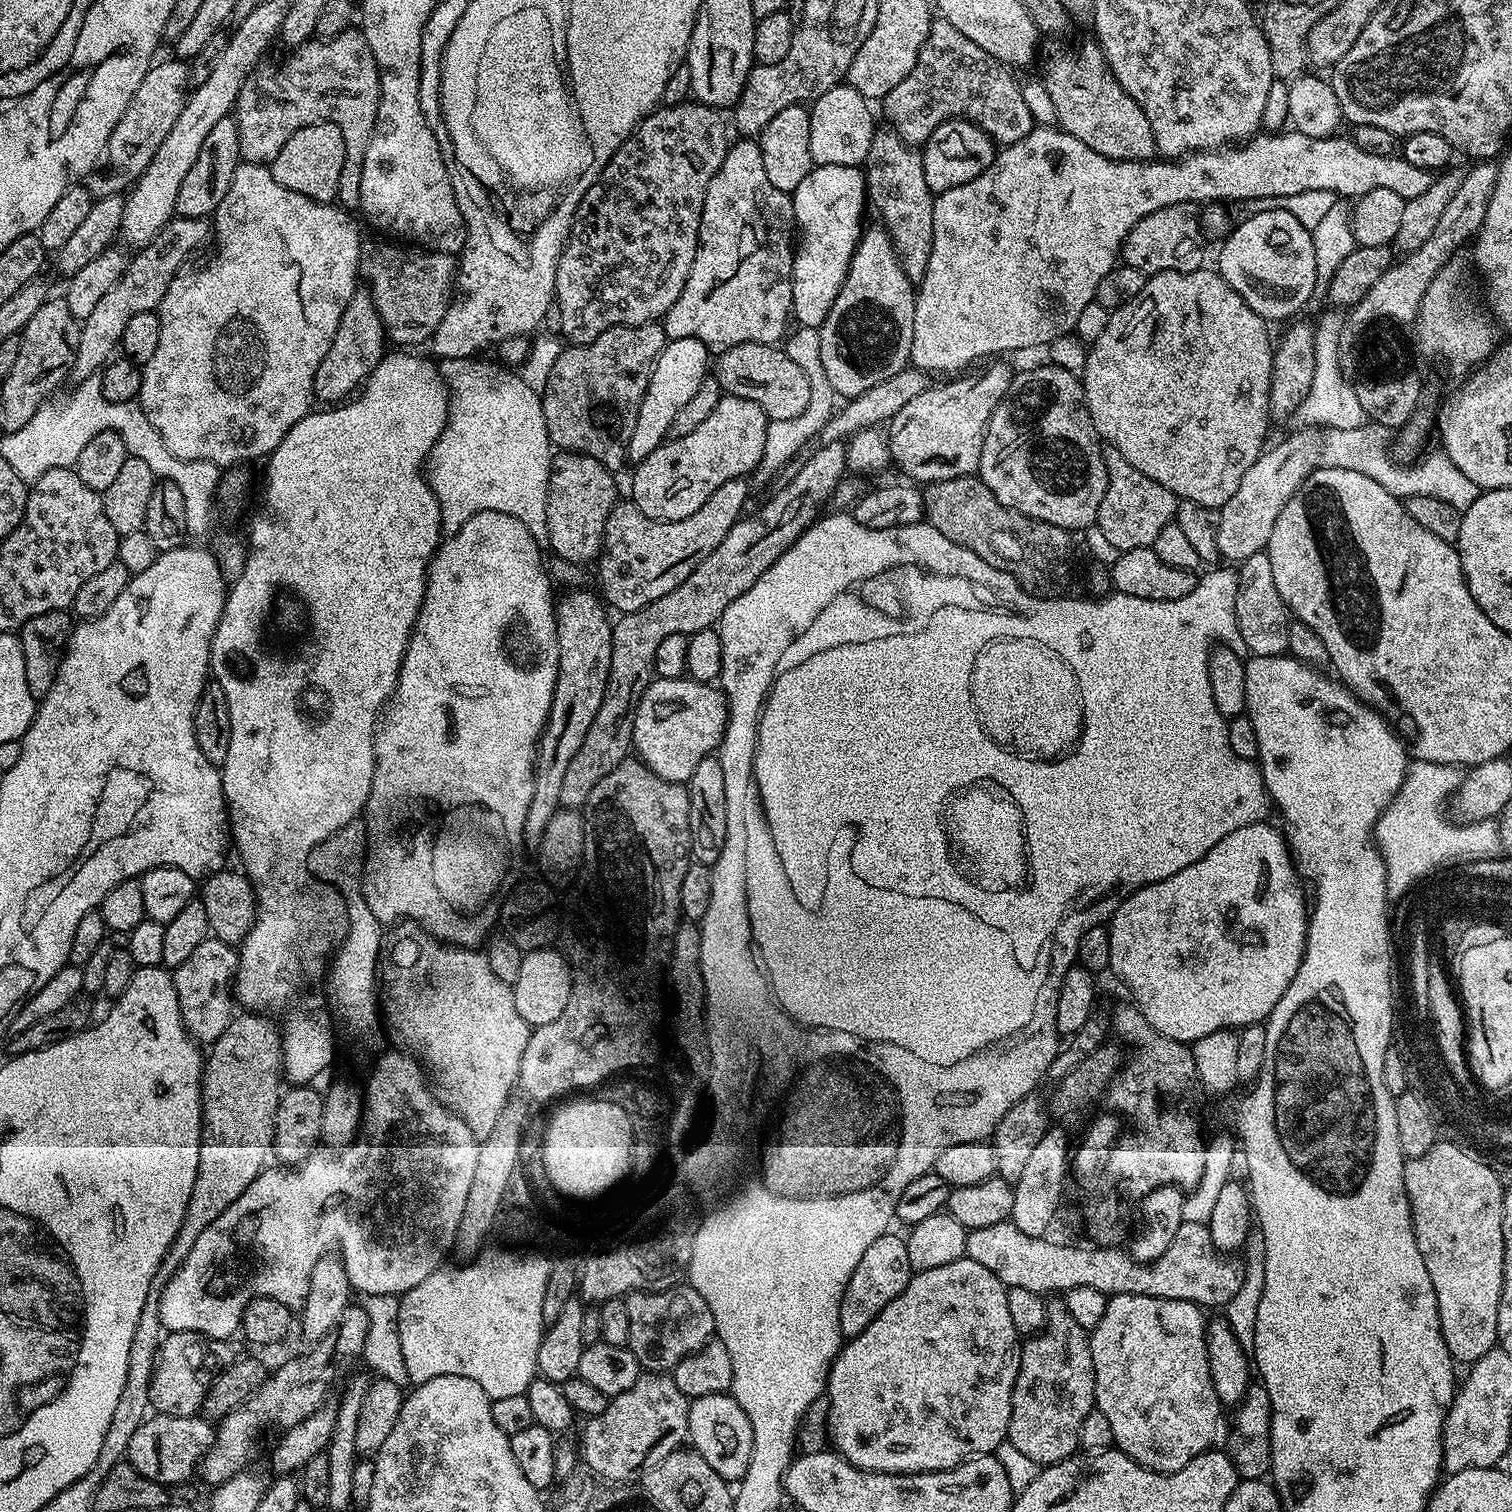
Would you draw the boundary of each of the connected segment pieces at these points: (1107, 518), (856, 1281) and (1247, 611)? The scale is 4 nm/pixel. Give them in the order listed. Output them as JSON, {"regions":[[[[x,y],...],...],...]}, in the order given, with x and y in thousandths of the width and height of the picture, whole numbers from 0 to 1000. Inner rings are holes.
{"regions":[[[[730,296],[730,308],[733,321],[729,335],[726,335],[724,347],[741,366],[762,362],[763,356],[766,356],[771,348],[777,345],[778,328],[771,324],[771,321],[763,319],[763,316],[758,316],[755,311],[750,311],[750,308],[747,308],[738,296]]],[[[588,813],[585,817],[578,819],[575,821],[573,829],[570,829],[570,835],[565,840],[562,848],[558,854],[558,858],[556,862],[556,882],[556,884],[563,885],[570,882],[597,853],[603,847],[604,843],[602,837],[602,827],[601,821],[597,817],[592,817],[592,814]]],[[[838,364],[827,366],[827,369],[819,371],[817,378],[817,413],[821,425],[824,425],[828,434],[849,434],[852,431],[852,414],[853,405],[843,388],[843,376],[840,374]]]]}

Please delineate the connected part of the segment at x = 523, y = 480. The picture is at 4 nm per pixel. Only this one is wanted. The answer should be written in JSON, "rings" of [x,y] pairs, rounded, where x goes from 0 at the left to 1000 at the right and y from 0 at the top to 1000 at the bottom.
{"rings":[[[292,237],[290,241],[296,255],[296,278],[283,301],[282,317],[290,329],[292,350],[296,353],[302,352],[313,340],[327,337],[343,343],[355,358],[362,358],[361,335],[366,294],[361,284],[358,260],[341,247],[343,245],[317,237]]]}

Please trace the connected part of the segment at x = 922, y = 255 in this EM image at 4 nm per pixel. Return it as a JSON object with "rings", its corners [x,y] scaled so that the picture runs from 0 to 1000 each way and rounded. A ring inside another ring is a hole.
{"rings":[[[589,83],[580,84],[575,94],[575,102],[572,104],[573,130],[579,134],[584,150],[590,157],[590,162],[595,171],[599,181],[607,187],[612,181],[615,173],[615,165],[618,160],[618,128],[612,123],[612,112],[610,110],[610,103],[601,95]]]}

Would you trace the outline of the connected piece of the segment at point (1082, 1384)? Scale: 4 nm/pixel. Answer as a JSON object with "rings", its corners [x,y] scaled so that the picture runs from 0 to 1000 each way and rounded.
{"rings":[[[694,859],[692,864],[693,872],[689,880],[678,886],[675,892],[675,905],[673,911],[671,914],[666,952],[666,954],[669,955],[671,959],[679,962],[679,964],[681,964],[687,970],[699,968],[708,963],[712,962],[716,940],[718,940],[718,935],[721,935],[725,931],[721,882],[716,877],[713,877],[710,872],[708,872],[708,866],[705,866],[703,859]]]}

